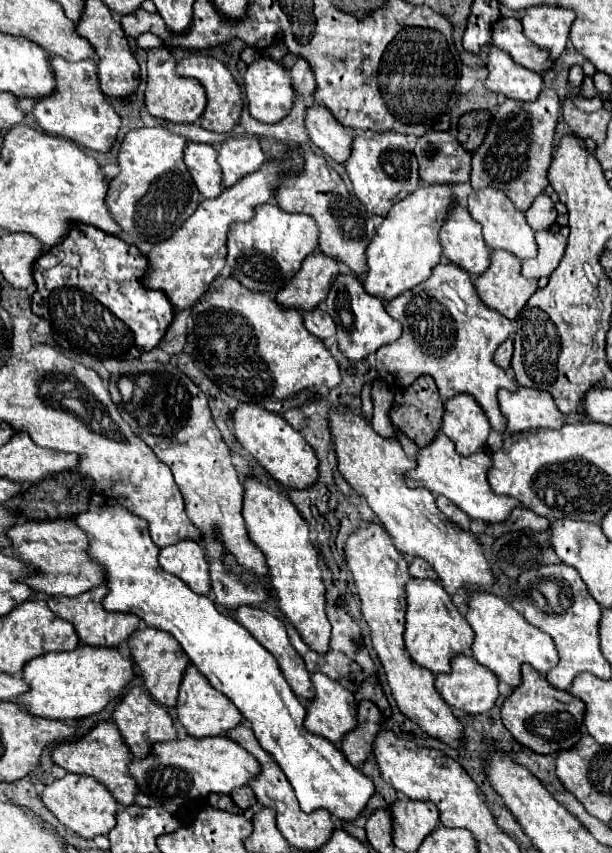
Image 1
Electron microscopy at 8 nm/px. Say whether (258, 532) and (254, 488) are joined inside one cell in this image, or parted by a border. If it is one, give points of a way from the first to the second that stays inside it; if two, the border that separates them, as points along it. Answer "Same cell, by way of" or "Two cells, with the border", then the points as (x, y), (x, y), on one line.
Same cell, by way of (267, 527), (261, 508), (261, 496)

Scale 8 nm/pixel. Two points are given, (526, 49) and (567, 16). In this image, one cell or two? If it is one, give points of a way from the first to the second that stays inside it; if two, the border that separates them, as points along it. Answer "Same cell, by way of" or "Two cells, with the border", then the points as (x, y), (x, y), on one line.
Two cells, with the border (521, 21), (524, 35), (529, 40), (531, 40), (531, 42), (534, 42), (541, 50), (546, 50), (547, 52), (549, 52), (549, 58), (555, 62)

